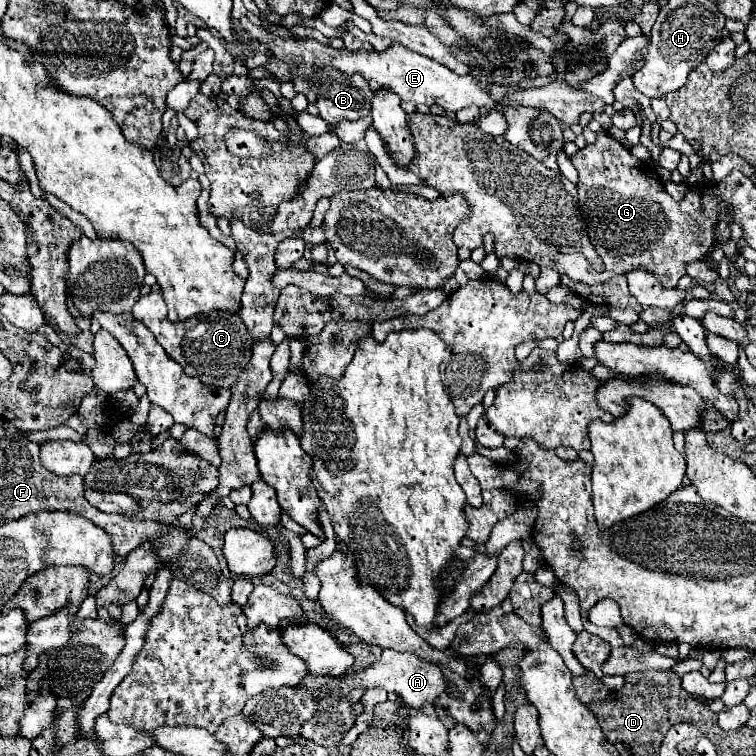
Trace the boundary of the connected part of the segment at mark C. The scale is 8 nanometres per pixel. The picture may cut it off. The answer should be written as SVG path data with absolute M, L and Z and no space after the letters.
M152 291L144 297L140 297L132 309L134 317L148 325L148 329L154 333L156 341L164 347L164 351L180 363L186 375L198 377L206 385L212 387L224 387L230 389L236 385L240 373L246 369L252 357L252 335L244 321L240 319L238 311L212 311L206 315L190 317L182 323L172 323L168 319L166 303L162 299L162 291Z

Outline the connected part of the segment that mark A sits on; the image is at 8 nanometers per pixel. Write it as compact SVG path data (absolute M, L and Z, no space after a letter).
M384 649L380 659L372 665L368 665L366 669L362 669L360 673L352 673L352 675L340 675L340 677L330 677L330 675L312 675L308 673L302 683L300 683L308 693L310 697L314 697L316 701L320 701L324 695L318 691L318 687L328 687L332 689L338 697L346 697L352 689L360 687L360 689L372 689L372 687L382 687L386 691L396 691L402 701L406 701L408 705L412 707L420 707L424 703L436 703L438 701L438 695L444 693L446 689L446 679L442 675L442 671L438 669L438 665L432 665L428 661L422 661L420 657L416 657L414 653L400 653L400 651L394 651L394 649Z

